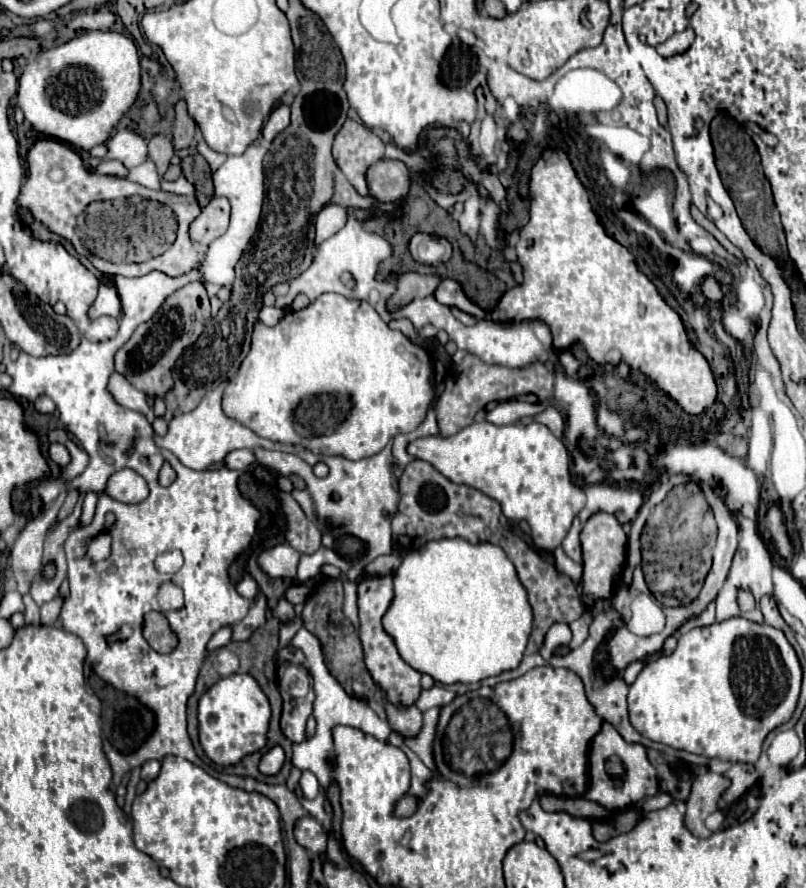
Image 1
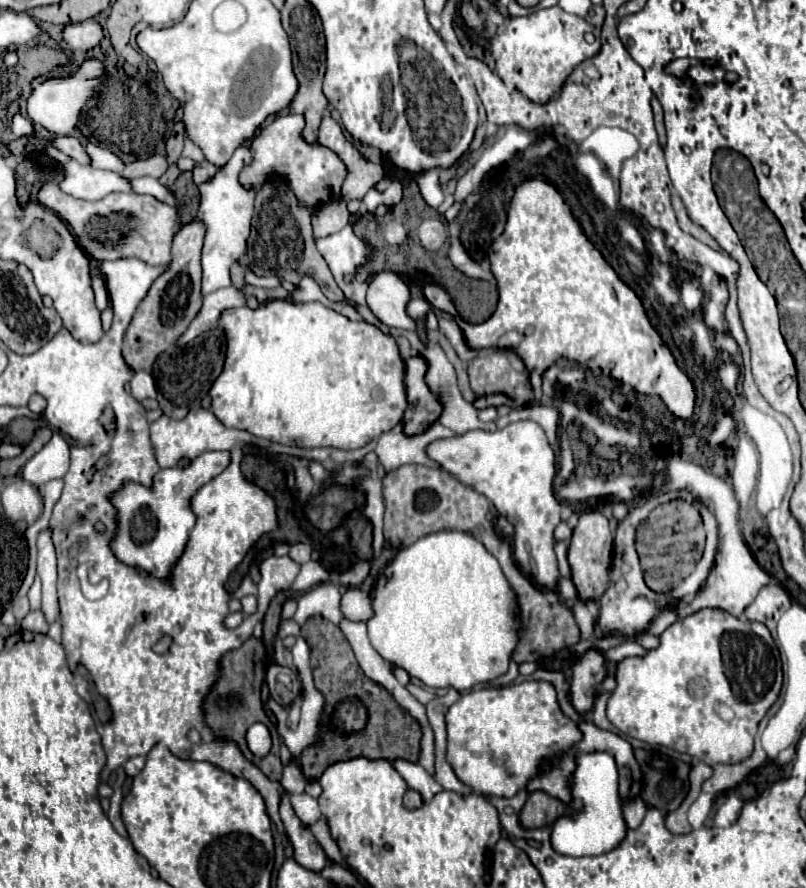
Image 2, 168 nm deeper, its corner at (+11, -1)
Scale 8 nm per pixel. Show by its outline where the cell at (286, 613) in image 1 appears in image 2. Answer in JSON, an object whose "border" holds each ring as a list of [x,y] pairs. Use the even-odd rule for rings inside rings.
{"border":[[[283,620],[281,626],[279,626],[279,638],[285,638],[285,636],[299,636],[301,632],[301,626],[293,620]]]}

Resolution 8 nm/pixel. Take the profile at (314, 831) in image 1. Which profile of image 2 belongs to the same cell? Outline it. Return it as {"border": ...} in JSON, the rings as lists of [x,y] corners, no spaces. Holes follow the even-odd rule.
{"border":[[[285,792],[281,794],[279,812],[281,812],[281,820],[285,824],[285,832],[295,850],[293,860],[311,872],[321,872],[329,864],[329,860],[327,860],[321,844],[317,842],[317,838],[311,834],[311,830],[307,830],[303,826],[303,822],[297,818],[297,814],[293,812],[289,796]]]}

